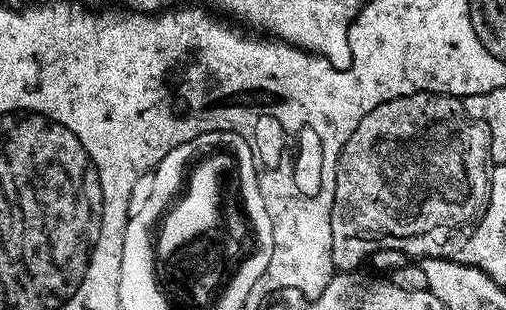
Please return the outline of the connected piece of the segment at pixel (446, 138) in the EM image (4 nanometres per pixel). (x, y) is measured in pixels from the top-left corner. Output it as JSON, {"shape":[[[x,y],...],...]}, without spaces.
{"shape":[[[422,90],[418,94],[400,96],[396,100],[388,100],[360,124],[356,124],[356,132],[348,136],[344,148],[338,153],[338,163],[336,164],[336,188],[334,189],[334,199],[332,200],[332,212],[330,213],[330,223],[332,224],[332,248],[331,260],[335,271],[354,272],[359,269],[358,265],[365,260],[369,254],[374,254],[377,250],[399,250],[402,254],[411,254],[411,259],[421,260],[424,258],[444,258],[453,255],[468,240],[468,236],[474,230],[483,210],[486,209],[486,198],[490,194],[490,170],[488,169],[488,143],[486,135],[466,115],[466,110],[462,106],[462,99],[453,98],[451,94],[430,94],[427,90]]]}

